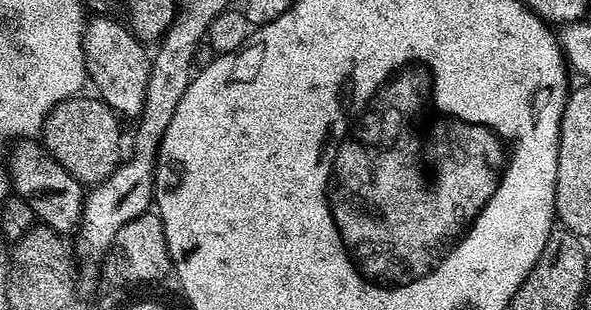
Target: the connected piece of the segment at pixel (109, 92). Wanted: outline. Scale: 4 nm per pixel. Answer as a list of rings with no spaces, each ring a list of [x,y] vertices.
[[[92,16],[87,19],[84,27],[84,59],[91,85],[96,85],[95,93],[111,110],[115,110],[117,115],[136,120],[146,104],[146,82],[150,80],[152,60],[149,51],[144,51],[147,50],[145,43],[141,42],[123,21],[120,23],[115,22],[116,20],[112,16]]]

